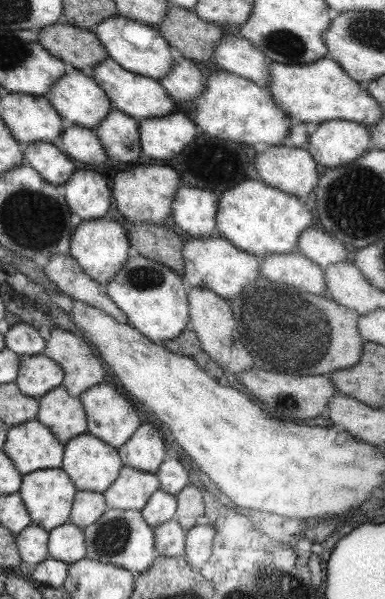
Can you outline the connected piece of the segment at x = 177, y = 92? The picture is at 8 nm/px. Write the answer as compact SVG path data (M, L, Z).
M178 54L173 61L169 73L157 81L173 101L179 101L181 104L187 104L187 101L191 103L203 93L206 81L193 61L184 59Z

